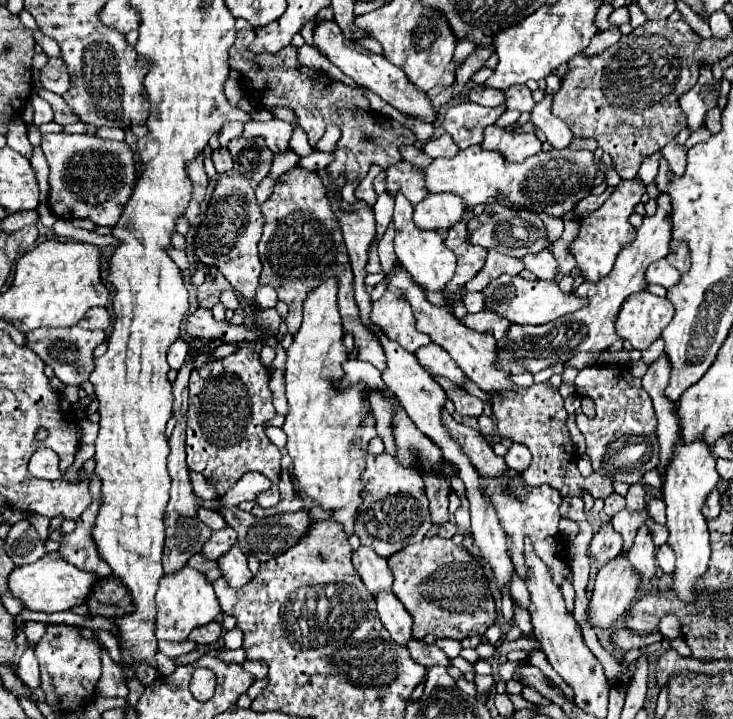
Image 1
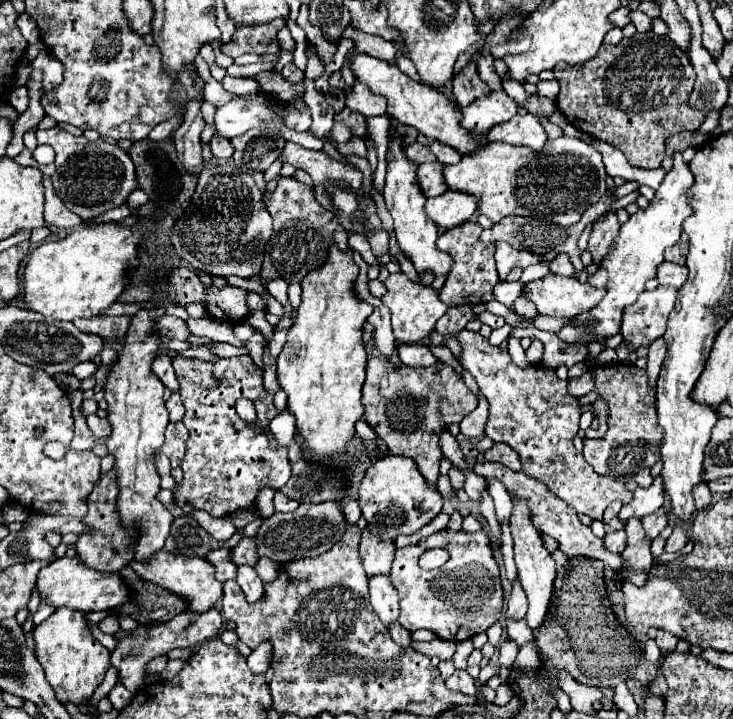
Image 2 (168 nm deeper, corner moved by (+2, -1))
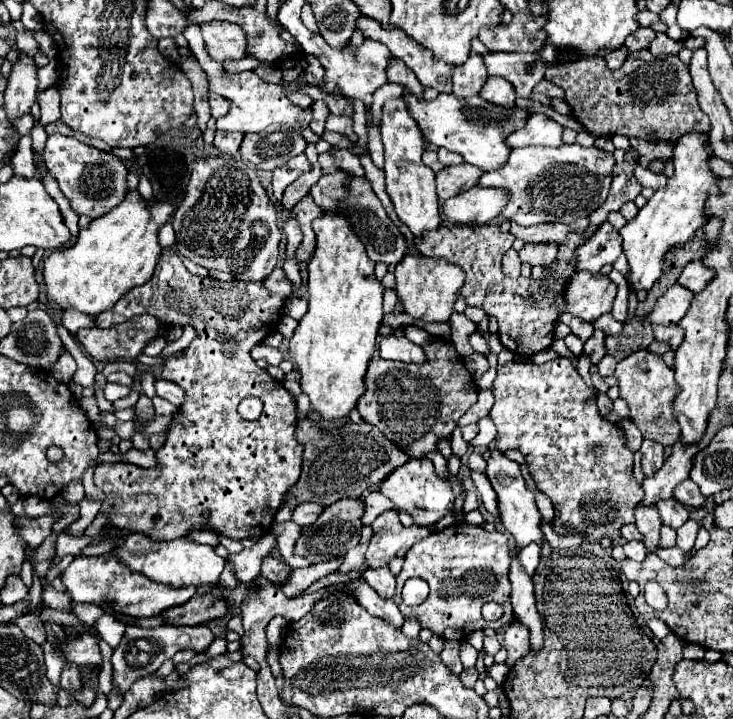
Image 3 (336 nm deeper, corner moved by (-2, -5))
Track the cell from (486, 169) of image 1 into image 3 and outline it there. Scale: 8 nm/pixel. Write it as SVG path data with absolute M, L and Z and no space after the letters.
M561 145L561 147L521 147L513 149L509 161L497 169L487 171L481 179L481 187L503 187L511 191L509 205L501 213L503 219L531 227L539 223L571 223L579 217L589 217L607 199L613 179L615 157L613 153L597 147Z

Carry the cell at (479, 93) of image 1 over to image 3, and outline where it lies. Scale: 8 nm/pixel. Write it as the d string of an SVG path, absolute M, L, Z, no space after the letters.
M471 51L469 59L461 63L461 67L455 67L453 71L453 95L457 97L469 97L479 95L481 87L487 81L487 69L483 63L483 57Z

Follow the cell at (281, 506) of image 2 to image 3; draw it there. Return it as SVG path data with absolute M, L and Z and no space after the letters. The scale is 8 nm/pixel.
M303 503L303 505L297 505L295 511L293 511L293 521L299 523L301 527L307 527L307 525L313 525L317 521L317 517L321 515L321 503Z

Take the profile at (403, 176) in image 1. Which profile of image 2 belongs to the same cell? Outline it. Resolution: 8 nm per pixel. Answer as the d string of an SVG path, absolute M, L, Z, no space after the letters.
M423 163L417 167L417 181L425 197L437 197L447 191L443 181L443 165L441 163Z

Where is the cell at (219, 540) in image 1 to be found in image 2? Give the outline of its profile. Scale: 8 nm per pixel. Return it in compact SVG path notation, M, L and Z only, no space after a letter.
M243 537L241 541L239 541L239 545L237 547L233 547L231 549L231 555L229 555L229 559L233 559L233 563L235 565L255 565L257 563L257 553L255 553L255 543L253 543L253 539L249 539L249 537Z

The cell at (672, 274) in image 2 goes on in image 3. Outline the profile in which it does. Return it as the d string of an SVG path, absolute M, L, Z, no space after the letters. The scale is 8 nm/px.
M693 261L683 269L677 283L691 289L693 293L699 293L699 291L703 291L707 287L709 279L713 279L713 269L705 267L703 261Z

